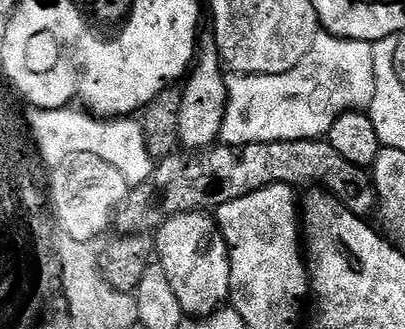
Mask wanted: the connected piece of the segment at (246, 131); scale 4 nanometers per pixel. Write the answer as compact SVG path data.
M320 31L309 54L293 70L276 76L239 76L239 144L268 144L286 140L318 140L346 112L370 109L375 89L373 50L366 40L343 40Z

